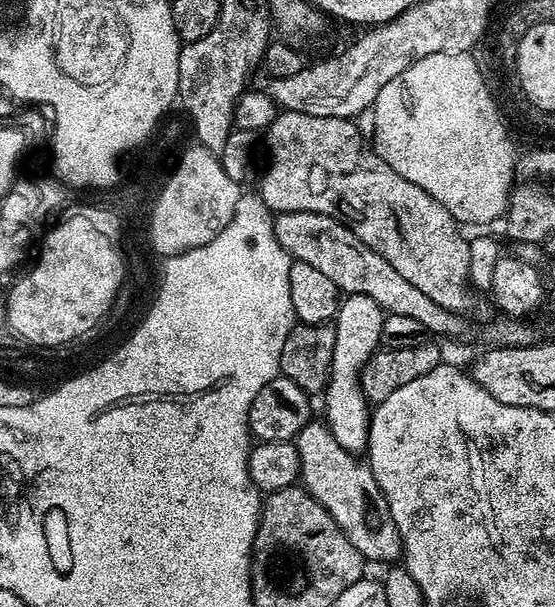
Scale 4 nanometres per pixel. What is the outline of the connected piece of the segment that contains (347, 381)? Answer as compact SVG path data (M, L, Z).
M347 293L339 301L337 314L332 321L332 354L327 382L322 391L322 416L336 442L355 454L361 453L360 450L365 451L369 445L370 410L362 393L360 375L363 365L381 343L384 316L379 303L368 295Z

